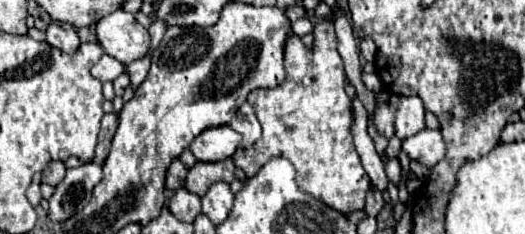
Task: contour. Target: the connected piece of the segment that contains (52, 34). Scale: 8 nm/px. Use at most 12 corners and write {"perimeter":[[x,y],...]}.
{"perimeter":[[49,24],[45,40],[63,52],[81,44],[71,26]]}

